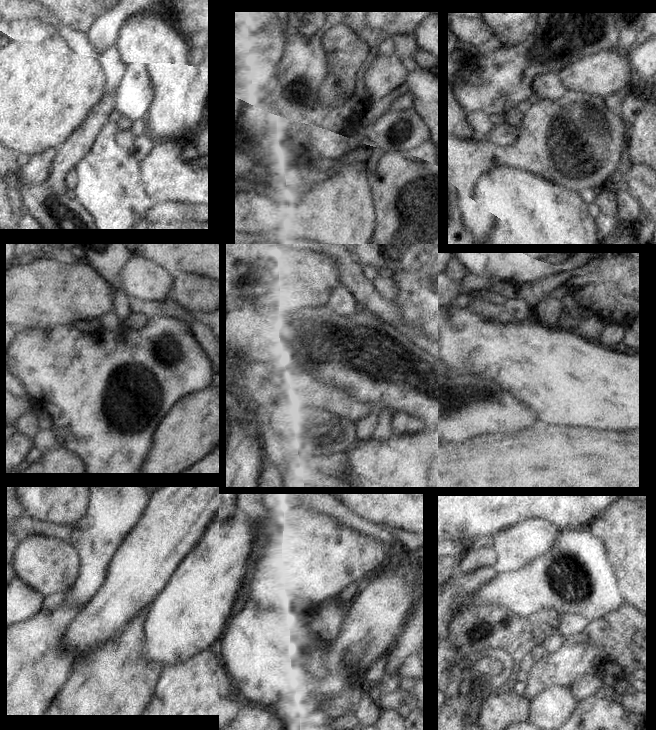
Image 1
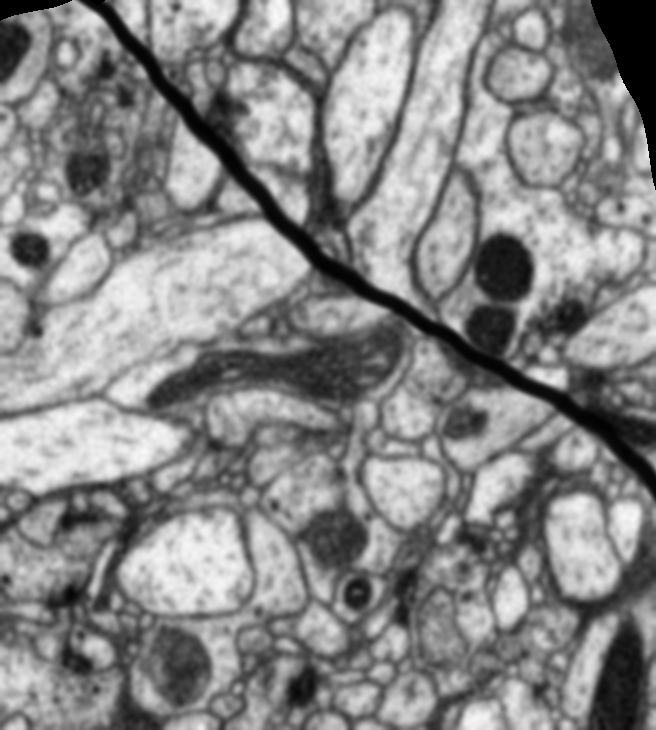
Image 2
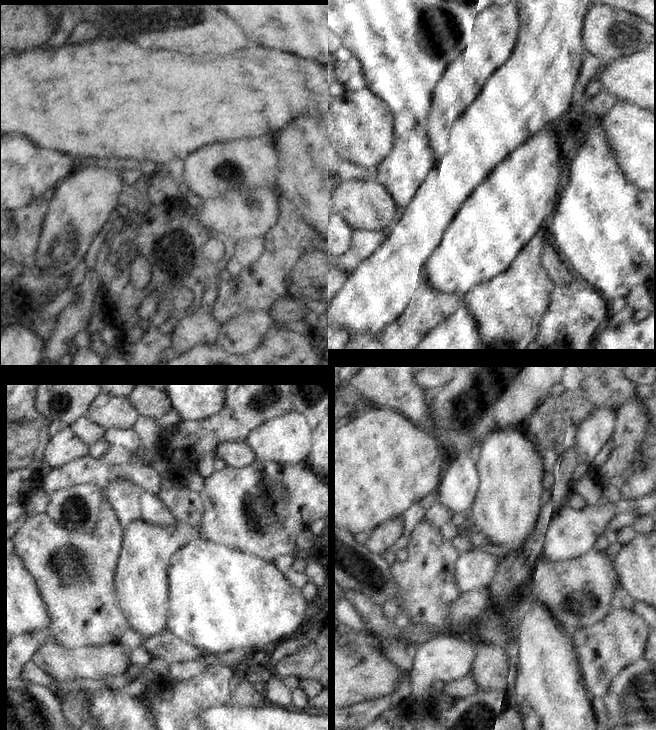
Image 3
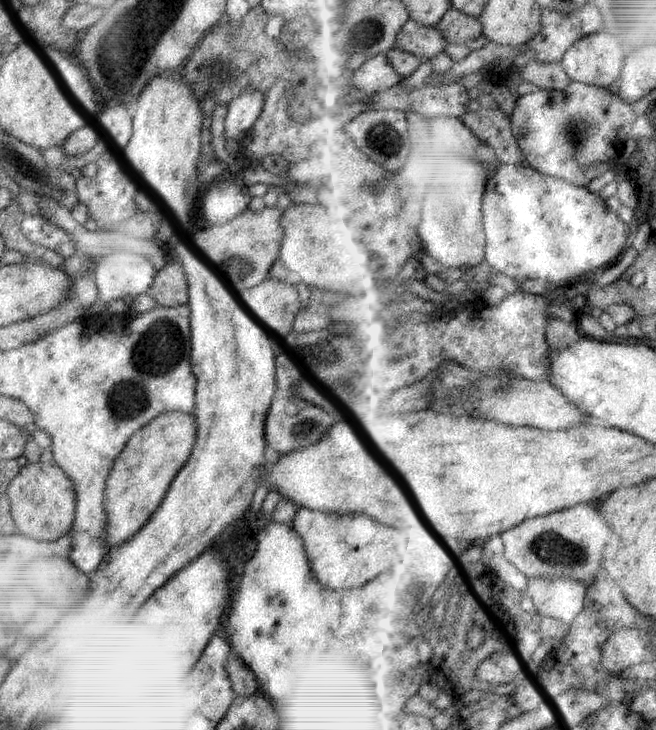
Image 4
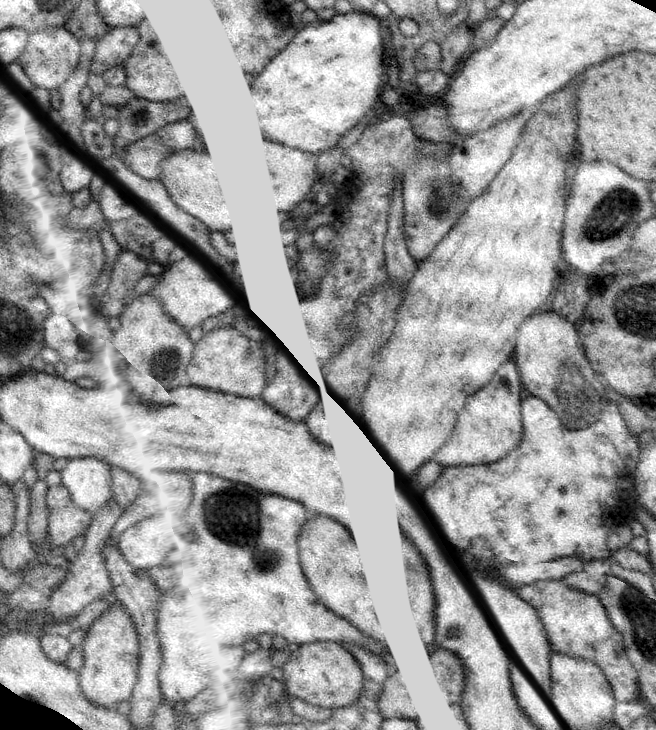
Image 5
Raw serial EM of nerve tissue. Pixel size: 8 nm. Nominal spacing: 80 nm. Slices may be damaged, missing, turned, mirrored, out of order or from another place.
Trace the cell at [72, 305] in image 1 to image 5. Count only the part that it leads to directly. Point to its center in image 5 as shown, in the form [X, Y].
[108, 673]

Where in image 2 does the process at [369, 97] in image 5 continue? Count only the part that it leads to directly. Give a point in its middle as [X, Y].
[199, 562]

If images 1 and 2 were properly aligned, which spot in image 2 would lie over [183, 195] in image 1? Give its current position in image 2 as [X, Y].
[541, 452]

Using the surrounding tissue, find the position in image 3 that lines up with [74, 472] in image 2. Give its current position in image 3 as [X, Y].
[295, 725]

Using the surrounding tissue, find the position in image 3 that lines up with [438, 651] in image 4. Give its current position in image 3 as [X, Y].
[110, 288]

